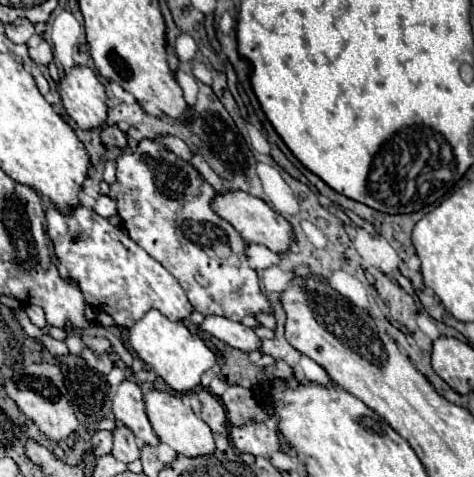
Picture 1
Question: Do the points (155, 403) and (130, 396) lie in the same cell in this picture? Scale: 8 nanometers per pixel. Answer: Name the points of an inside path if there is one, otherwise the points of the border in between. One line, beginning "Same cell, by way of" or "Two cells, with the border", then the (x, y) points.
Two cells, with the border (144, 392), (143, 399), (145, 411), (149, 423), (152, 425), (152, 430), (154, 430), (154, 434), (156, 434), (156, 436), (158, 437), (159, 443)

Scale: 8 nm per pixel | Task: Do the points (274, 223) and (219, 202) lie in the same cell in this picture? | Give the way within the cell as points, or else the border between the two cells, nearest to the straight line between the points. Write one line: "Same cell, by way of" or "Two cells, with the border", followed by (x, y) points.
Same cell, by way of (260, 211)

